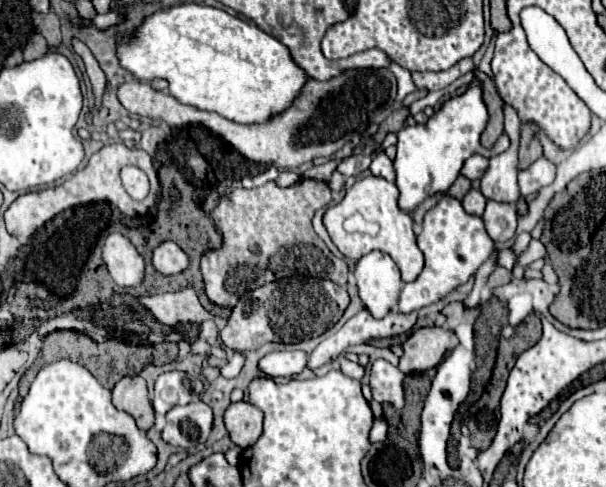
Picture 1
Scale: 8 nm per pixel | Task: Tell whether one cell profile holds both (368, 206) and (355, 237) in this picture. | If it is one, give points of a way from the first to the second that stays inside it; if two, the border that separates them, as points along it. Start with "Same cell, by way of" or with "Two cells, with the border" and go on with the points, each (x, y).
Same cell, by way of (337, 216), (342, 240)

